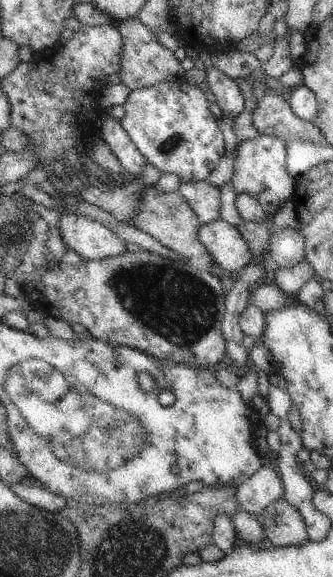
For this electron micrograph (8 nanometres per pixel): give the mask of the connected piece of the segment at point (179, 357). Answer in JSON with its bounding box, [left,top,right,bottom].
[21,249,227,369]

